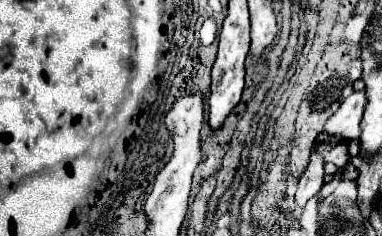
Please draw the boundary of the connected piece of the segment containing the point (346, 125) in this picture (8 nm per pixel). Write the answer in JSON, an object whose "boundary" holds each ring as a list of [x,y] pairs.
{"boundary":[[[352,92],[336,110],[332,118],[324,124],[324,132],[330,136],[342,136],[342,140],[358,140],[360,120],[366,106],[364,92]]]}

